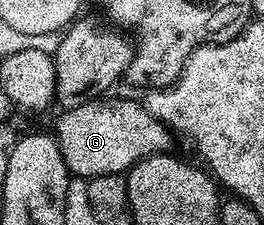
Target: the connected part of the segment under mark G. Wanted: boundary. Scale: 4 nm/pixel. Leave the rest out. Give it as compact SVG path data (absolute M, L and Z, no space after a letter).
M112 100L109 104L85 102L61 111L54 135L62 150L69 173L76 178L91 178L106 174L124 174L140 160L169 151L173 133L163 120L154 118L143 103L132 100Z

